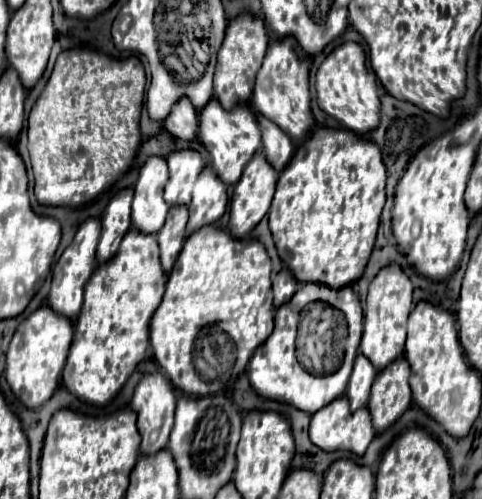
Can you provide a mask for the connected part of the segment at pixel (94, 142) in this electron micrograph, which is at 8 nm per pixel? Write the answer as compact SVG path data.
M87 49L63 51L29 115L35 197L47 207L81 207L125 175L141 143L139 113L145 69L139 59L117 61Z

